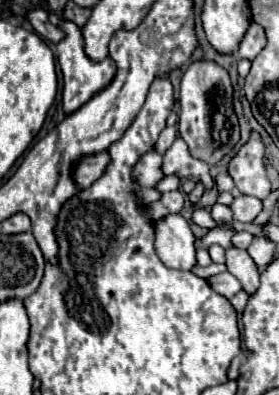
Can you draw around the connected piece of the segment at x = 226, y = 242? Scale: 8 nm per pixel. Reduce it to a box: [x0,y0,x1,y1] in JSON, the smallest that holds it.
[195,228,233,249]

